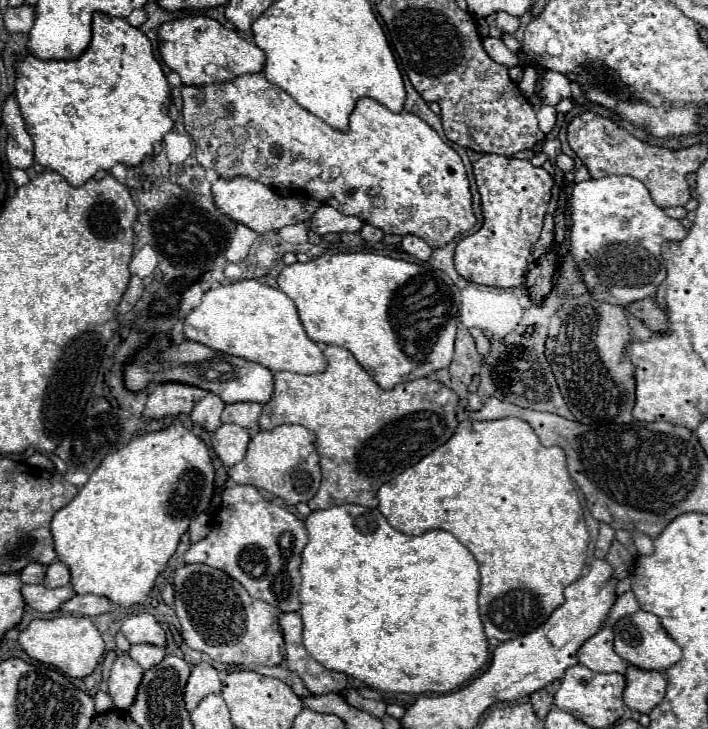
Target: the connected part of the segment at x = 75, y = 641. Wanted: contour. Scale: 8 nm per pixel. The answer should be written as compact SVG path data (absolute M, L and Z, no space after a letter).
M61 615L55 619L33 619L25 631L19 633L19 645L23 651L47 665L53 665L61 669L69 677L87 677L97 667L99 659L105 653L105 643L101 639L101 633L93 625L89 617L73 617L73 615Z

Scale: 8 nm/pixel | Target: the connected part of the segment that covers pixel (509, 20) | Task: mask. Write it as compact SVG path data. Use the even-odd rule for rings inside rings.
M503 11L497 13L497 27L503 31L503 33L515 33L517 27L519 27L519 19L513 17L513 15L507 15Z

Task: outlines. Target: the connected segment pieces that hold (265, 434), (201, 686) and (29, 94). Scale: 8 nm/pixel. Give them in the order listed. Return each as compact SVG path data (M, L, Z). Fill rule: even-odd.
M279 425L269 431L257 431L251 437L245 457L229 469L229 477L235 483L247 483L257 489L265 489L283 499L287 505L313 499L321 483L315 433L301 425Z
M203 661L193 667L185 687L187 711L193 711L197 703L211 693L221 693L221 679L219 679L219 671L211 663Z
M93 13L93 39L89 43L89 47L77 57L77 59L69 59L69 61L43 61L31 53L23 55L23 57L17 57L15 59L15 99L19 103L19 109L21 109L21 115L23 115L23 121L25 125L29 127L29 135L35 143L35 161L47 167L52 171L55 171L67 179L69 185L73 187L79 187L83 185L87 179L91 179L99 169L103 171L109 171L115 163L125 163L125 165L139 165L145 157L151 157L153 155L153 143L155 141L161 141L165 133L171 131L173 127L173 121L169 119L169 115L165 115L161 111L161 105L167 105L171 103L169 99L169 83L159 67L159 63L155 61L153 57L153 51L151 51L151 43L149 39L137 29L137 27L131 27L125 19L121 17L111 17L111 15L105 15L105 13Z

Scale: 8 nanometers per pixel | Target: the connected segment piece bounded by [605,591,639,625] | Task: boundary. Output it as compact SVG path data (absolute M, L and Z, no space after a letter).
M627 591L627 593L623 593L623 595L615 601L615 605L611 607L611 611L609 611L605 623L613 625L613 623L617 623L621 617L625 617L625 615L633 615L635 611L639 611L639 603L637 603L635 595L633 595L631 591Z

